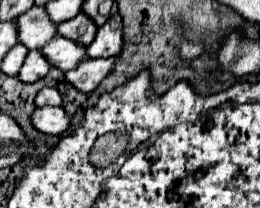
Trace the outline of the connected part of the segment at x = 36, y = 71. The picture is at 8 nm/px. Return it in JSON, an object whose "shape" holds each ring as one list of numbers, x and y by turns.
{"shape":[[33,50,27,54,25,64,19,72,19,80,23,82,37,82,43,76,47,76,47,72,51,70,49,60,45,60,45,56,41,56,41,50]]}

